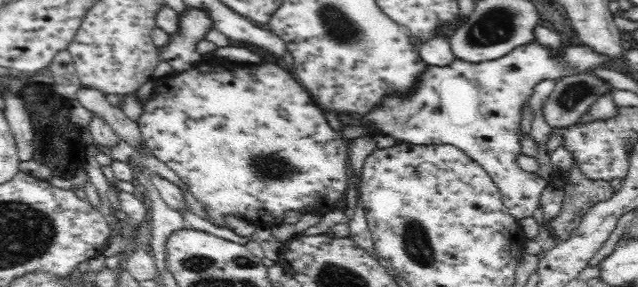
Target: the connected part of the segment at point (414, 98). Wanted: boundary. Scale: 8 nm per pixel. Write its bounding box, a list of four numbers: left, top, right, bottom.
[339,40,614,221]

